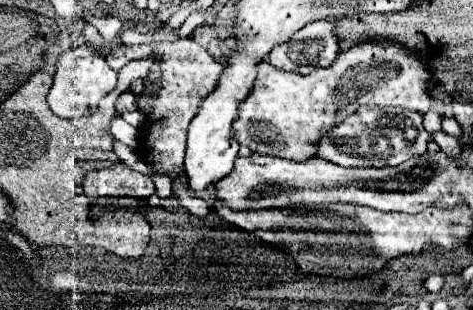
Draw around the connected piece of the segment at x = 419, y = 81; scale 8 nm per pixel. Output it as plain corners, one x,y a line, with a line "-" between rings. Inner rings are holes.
397,43
355,45
339,53
327,69
315,69
309,75
281,71
261,61
257,63
253,89
241,103
239,117
233,121
233,137
253,153
303,161
315,157
315,143
331,123
343,119
343,115
361,105
391,105
427,113
431,107
427,79
429,67
421,57

